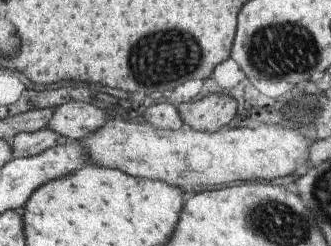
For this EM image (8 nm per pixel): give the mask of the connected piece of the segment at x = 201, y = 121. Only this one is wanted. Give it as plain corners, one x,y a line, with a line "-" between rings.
212,93
198,101
180,102
177,105
184,124
196,131
218,131
227,126
236,111
236,99
227,93

